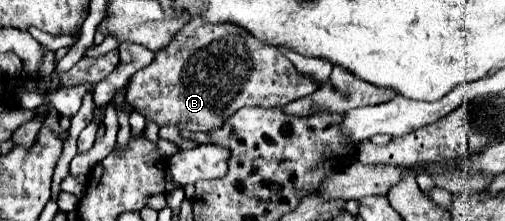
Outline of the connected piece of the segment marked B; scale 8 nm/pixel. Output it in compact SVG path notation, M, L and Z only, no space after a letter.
M196 17L186 24L173 38L165 50L155 52L155 60L136 72L127 85L127 102L136 106L146 119L157 122L159 126L173 124L177 128L187 128L193 132L207 132L211 128L223 126L223 122L243 106L283 106L317 90L317 84L295 70L295 66L275 48L263 44L257 36L251 36L245 28L237 24L203 23Z

